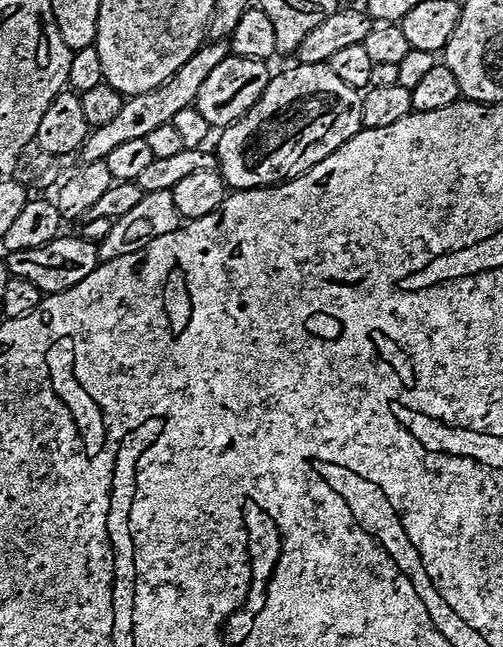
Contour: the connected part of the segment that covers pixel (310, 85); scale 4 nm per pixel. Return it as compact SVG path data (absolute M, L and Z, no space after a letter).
M297 63L295 67L288 68L277 76L275 73L256 105L238 123L229 124L219 133L220 141L214 145L216 163L220 177L229 189L266 188L293 180L295 176L301 176L318 162L322 162L322 158L334 154L338 146L360 132L363 95L357 89L346 86L346 82L342 82L342 78L338 78L338 74L334 74L334 70L330 70L327 64Z

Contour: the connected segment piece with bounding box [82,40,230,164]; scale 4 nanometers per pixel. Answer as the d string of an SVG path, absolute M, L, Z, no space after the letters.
M212 40L205 43L183 64L176 73L164 84L159 84L154 90L143 92L137 96L129 96L124 101L122 110L106 126L93 128L84 141L82 158L84 164L94 164L103 161L112 150L122 146L122 142L131 142L134 138L147 140L150 130L158 130L158 126L171 124L178 110L186 110L196 103L198 90L202 90L202 82L206 82L210 72L230 55L228 40Z

